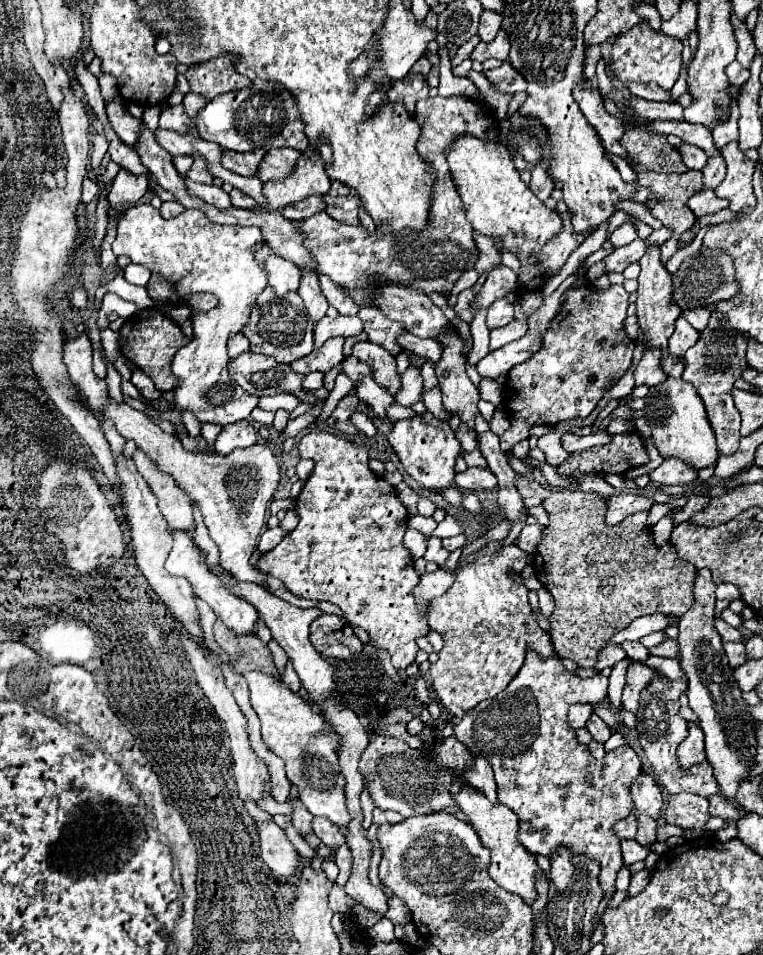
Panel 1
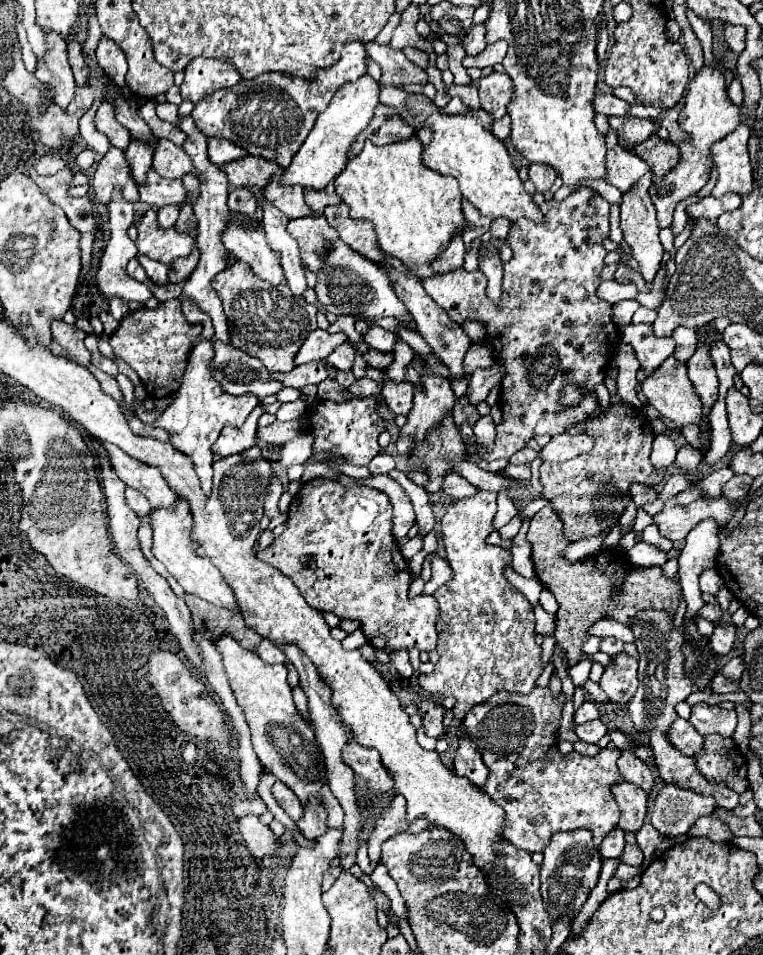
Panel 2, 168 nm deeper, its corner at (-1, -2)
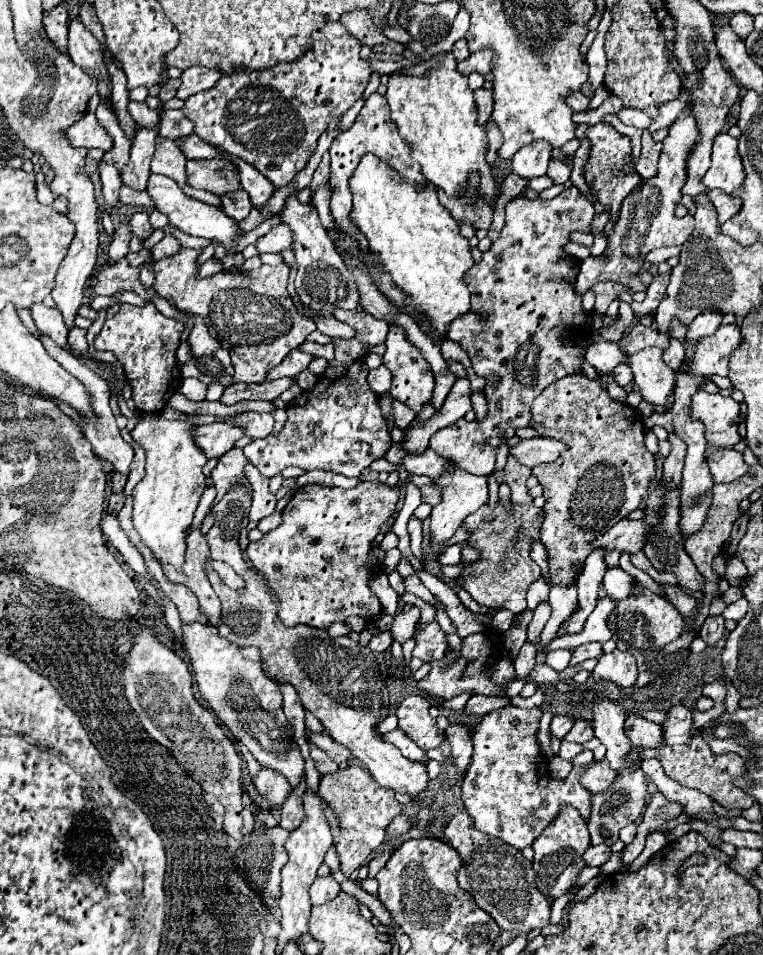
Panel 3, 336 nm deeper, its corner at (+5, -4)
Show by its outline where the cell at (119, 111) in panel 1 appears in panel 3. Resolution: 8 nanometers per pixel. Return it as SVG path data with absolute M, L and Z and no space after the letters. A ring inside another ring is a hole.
M88 112L82 120L78 120L74 126L70 126L64 132L66 140L74 148L112 148L112 138L106 134L106 130L96 122L96 116Z

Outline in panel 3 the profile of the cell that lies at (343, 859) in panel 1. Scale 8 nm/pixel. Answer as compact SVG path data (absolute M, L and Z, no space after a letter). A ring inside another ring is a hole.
M332 876L316 878L314 884L310 886L310 902L312 902L312 906L326 904L326 902L334 900L338 896L338 892L340 892L340 884Z

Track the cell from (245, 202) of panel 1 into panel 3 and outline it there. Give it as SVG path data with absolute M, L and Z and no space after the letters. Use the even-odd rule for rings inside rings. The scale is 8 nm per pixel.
M234 190L234 192L228 192L226 196L222 196L222 210L226 216L234 218L236 222L244 220L252 210L252 202L248 198L248 192Z

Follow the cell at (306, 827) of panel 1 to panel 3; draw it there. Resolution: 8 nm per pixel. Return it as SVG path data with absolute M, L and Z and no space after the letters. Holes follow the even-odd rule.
M260 768L260 772L254 778L254 786L260 792L260 796L266 798L274 808L280 808L292 790L288 780L270 768Z

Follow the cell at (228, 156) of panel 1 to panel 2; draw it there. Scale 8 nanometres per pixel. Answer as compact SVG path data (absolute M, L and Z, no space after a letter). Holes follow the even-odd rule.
M208 138L208 158L210 162L214 162L216 166L224 166L228 162L240 160L248 156L248 152L228 140L220 140L220 138Z

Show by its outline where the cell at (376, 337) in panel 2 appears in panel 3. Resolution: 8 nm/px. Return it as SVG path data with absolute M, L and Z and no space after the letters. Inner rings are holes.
M324 314L324 316L314 316L312 320L316 322L316 328L326 336L332 336L332 338L334 336L338 336L338 338L352 338L354 336L354 330L348 324L342 324L332 316Z

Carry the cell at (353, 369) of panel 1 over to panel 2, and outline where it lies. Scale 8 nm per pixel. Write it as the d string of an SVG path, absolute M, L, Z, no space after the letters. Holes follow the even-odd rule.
M344 342L342 346L338 346L330 356L328 356L328 362L338 370L352 370L352 364L354 364L354 348Z

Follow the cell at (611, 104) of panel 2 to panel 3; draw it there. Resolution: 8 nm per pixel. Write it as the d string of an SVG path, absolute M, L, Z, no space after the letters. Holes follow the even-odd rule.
M580 90L578 92L570 92L570 96L566 96L566 104L570 104L570 108L574 112L586 110L588 108L588 102L590 102L590 98L586 98Z

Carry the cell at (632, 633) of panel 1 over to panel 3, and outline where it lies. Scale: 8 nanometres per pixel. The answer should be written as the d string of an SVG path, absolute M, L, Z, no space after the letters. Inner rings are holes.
M554 650L554 652L548 652L546 656L546 664L552 666L554 670L564 670L570 662L570 650Z

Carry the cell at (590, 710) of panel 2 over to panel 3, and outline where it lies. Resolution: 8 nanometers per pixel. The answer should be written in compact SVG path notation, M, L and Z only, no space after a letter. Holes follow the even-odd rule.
M554 716L552 724L550 724L550 732L552 736L556 736L558 740L562 740L566 736L566 732L572 728L574 724L574 718L568 718L568 716Z

